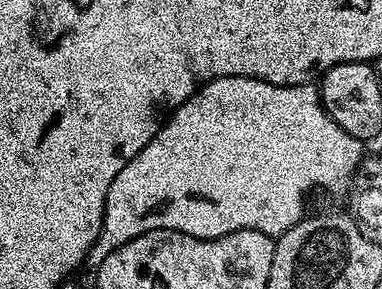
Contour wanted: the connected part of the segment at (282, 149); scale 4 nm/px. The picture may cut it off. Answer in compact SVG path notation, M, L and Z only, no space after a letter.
M244 74L214 78L211 82L205 82L197 88L181 106L175 107L168 115L164 125L161 126L160 131L148 141L146 148L142 148L142 152L138 152L138 156L134 156L134 160L130 160L126 164L126 168L122 168L122 172L118 172L118 176L114 176L114 184L110 184L110 188L106 192L100 235L90 248L86 259L87 265L92 268L100 266L102 260L106 260L106 256L110 256L110 252L122 248L122 244L151 230L177 230L186 236L195 238L217 238L239 230L257 230L263 234L282 235L295 222L305 217L304 194L316 189L347 191L352 184L354 172L360 167L360 162L366 156L364 146L365 143L361 139L350 136L350 132L346 132L342 128L338 128L338 124L334 124L334 120L328 115L324 105L320 103L320 92L315 85L279 86L270 84L266 80L248 78Z

